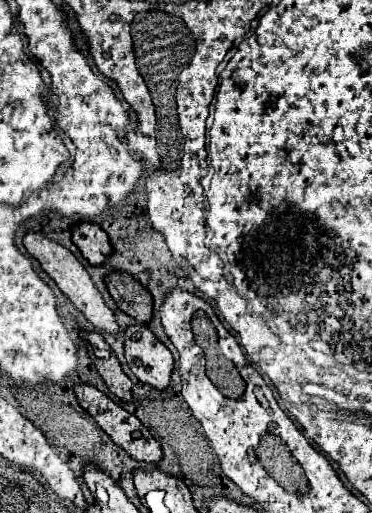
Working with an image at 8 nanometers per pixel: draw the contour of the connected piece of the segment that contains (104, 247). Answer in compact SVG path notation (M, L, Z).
M77 223L71 227L71 241L79 247L83 257L97 267L103 265L113 253L107 233L95 223Z

